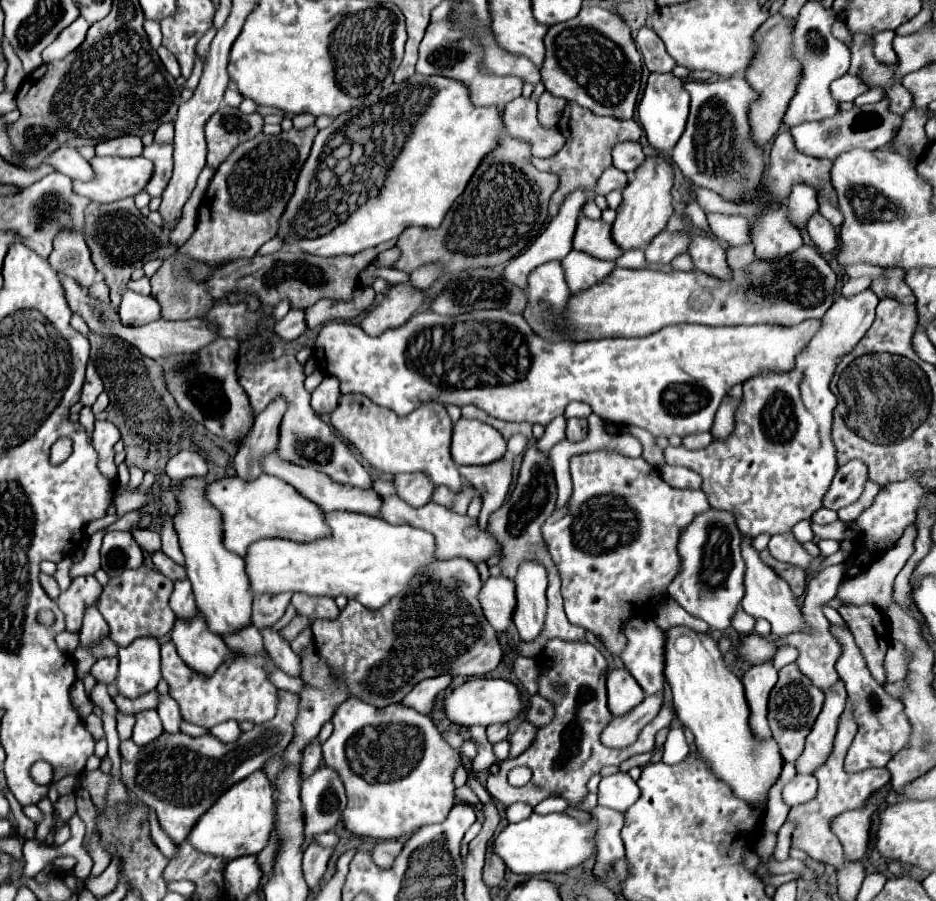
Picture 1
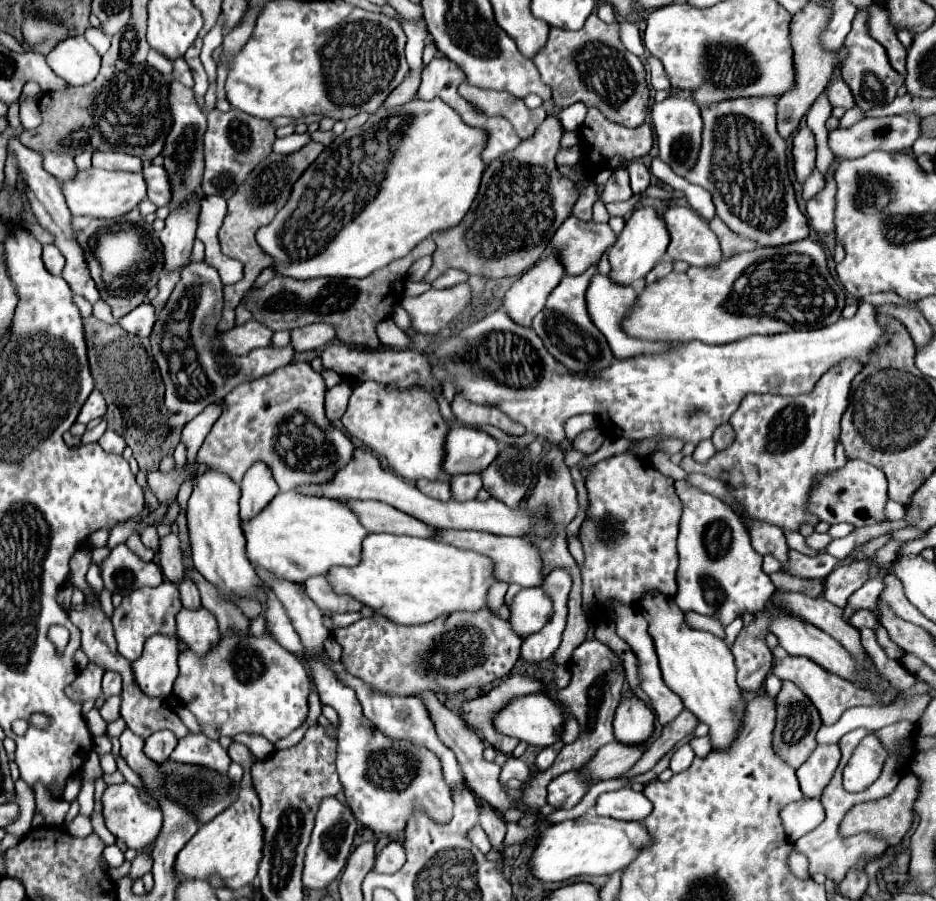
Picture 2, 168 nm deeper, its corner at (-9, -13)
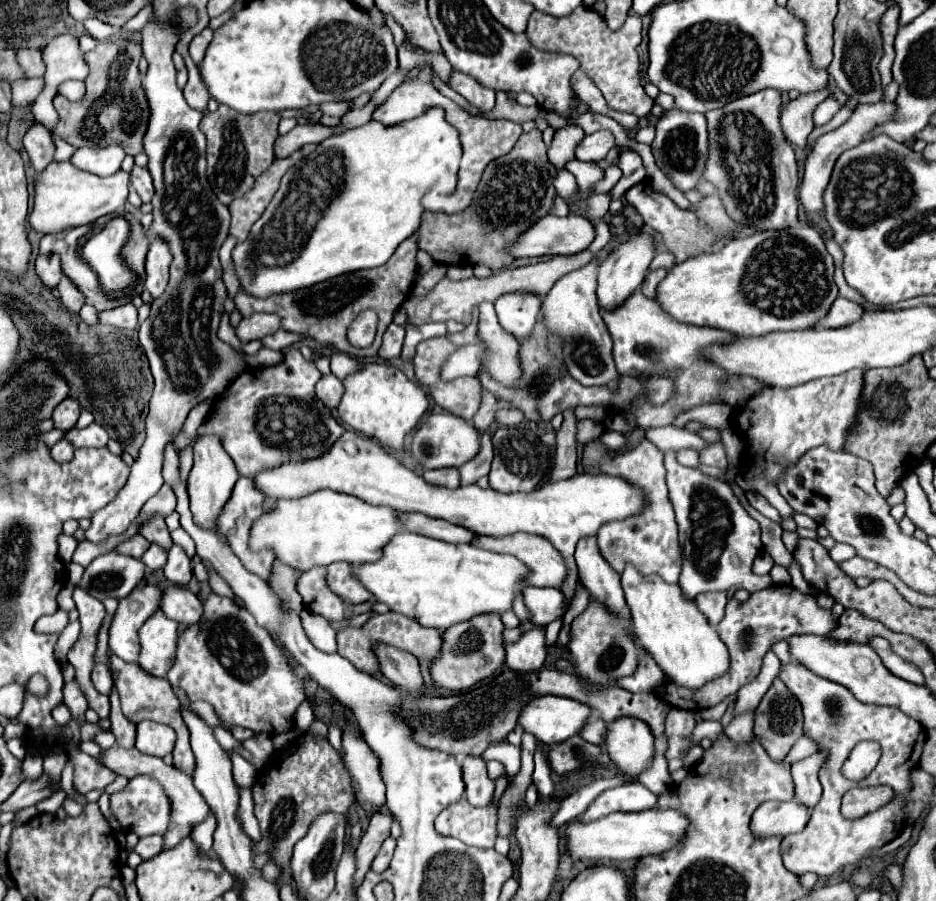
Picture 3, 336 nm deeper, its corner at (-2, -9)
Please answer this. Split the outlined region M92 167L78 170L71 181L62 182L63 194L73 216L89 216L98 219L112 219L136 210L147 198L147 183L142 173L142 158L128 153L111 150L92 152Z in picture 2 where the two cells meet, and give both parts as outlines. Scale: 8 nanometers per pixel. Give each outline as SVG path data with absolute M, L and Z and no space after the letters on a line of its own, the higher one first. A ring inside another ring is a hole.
M111 150L110 152L92 152L94 168L108 171L142 172L142 158L128 153Z
M94 168L78 170L71 181L62 182L63 194L73 216L112 219L136 210L147 198L147 183L142 172L108 171Z

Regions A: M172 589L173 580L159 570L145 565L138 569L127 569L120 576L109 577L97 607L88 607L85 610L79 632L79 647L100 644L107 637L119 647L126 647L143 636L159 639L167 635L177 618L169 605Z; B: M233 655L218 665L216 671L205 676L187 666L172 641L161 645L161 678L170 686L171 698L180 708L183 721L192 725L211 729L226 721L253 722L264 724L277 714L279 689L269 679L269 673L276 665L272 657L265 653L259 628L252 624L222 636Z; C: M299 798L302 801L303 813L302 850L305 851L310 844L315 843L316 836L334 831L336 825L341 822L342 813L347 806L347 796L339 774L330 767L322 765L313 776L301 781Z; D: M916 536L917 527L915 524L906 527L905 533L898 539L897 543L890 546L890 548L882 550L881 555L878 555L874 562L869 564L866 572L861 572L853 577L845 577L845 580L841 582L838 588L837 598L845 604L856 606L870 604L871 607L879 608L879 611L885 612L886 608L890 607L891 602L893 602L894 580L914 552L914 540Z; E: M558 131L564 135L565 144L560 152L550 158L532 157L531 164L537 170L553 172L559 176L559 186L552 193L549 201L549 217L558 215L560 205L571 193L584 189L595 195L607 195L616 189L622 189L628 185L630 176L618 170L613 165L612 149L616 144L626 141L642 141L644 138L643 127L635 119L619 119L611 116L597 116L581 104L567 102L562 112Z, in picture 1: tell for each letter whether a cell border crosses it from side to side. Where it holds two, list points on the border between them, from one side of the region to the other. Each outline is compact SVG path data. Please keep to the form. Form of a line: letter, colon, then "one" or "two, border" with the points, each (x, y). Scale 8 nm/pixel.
A: two, border (97, 606), (99, 613), (108, 626), (109, 636)
B: two, border (263, 652), (253, 652), (250, 654), (236, 651), (233, 653)
C: one
D: one
E: two, border (613, 165), (609, 165), (598, 176), (593, 191)

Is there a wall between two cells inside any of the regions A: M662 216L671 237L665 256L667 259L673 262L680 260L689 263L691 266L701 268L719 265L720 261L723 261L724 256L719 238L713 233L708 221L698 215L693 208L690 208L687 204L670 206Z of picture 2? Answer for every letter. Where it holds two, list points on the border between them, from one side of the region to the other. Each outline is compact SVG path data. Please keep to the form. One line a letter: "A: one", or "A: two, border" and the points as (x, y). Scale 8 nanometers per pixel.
A: one

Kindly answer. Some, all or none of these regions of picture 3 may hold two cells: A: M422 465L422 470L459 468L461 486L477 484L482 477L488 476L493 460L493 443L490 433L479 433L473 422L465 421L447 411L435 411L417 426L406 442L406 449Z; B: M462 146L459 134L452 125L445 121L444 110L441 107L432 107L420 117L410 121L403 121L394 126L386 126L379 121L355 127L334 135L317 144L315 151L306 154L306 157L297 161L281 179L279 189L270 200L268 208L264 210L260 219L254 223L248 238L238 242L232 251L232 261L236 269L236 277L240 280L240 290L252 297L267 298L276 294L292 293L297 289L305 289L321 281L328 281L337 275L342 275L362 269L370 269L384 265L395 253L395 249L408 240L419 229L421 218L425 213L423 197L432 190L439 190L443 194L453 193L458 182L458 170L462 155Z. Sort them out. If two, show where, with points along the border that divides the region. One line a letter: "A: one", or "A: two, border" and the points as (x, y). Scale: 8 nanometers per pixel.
A: two, border (481, 434), (477, 452), (458, 467)
B: one

